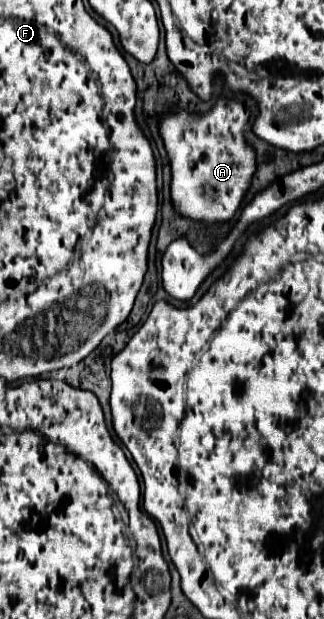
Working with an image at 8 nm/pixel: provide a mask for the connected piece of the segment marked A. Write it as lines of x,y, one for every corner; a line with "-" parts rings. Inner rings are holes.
220,98
216,106
206,116
192,116
184,110
176,114
164,114
160,120
160,134
164,138
164,146
168,150
172,162
172,202
180,216
184,218
200,218
206,224
212,222
226,222
230,220
250,186
250,180
256,172
254,164
254,150
246,144
244,126
248,124
252,112
238,100

